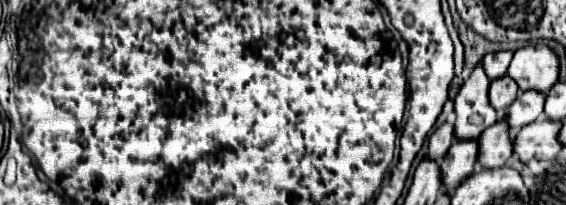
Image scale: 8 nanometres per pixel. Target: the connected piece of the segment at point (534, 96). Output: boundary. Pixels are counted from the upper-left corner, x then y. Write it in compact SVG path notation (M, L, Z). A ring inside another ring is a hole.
M524 91L520 93L520 97L504 111L504 117L498 121L506 121L510 127L510 133L518 133L518 129L522 129L524 125L536 121L538 117L542 117L542 107L544 107L544 93L538 91Z

